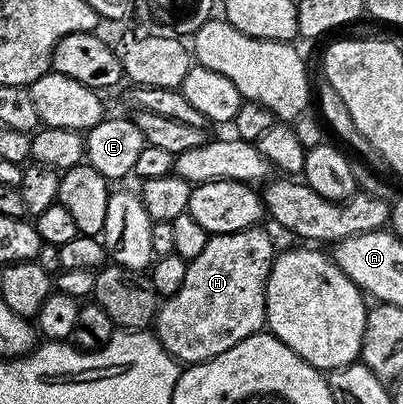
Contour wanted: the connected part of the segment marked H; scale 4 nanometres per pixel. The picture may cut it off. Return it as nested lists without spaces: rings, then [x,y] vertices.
[[[263,226],[247,227],[238,233],[222,233],[209,235],[206,249],[198,253],[198,257],[188,260],[186,278],[182,281],[178,293],[167,296],[160,304],[154,320],[154,334],[164,349],[170,352],[181,364],[191,365],[205,363],[218,353],[226,353],[226,349],[234,349],[238,341],[246,341],[246,337],[259,335],[265,330],[266,317],[266,285],[270,277],[272,260],[278,254],[278,247],[263,231]]]

